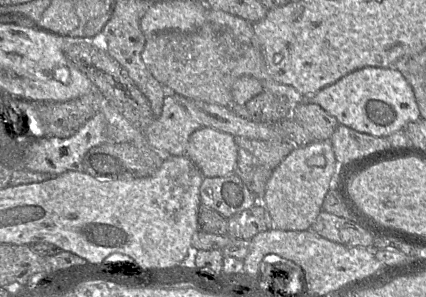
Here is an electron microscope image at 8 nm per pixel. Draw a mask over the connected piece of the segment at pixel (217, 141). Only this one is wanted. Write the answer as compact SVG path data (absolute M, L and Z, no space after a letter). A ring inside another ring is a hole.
M202 126L190 136L185 155L197 165L204 177L222 177L235 173L238 149L233 135Z

